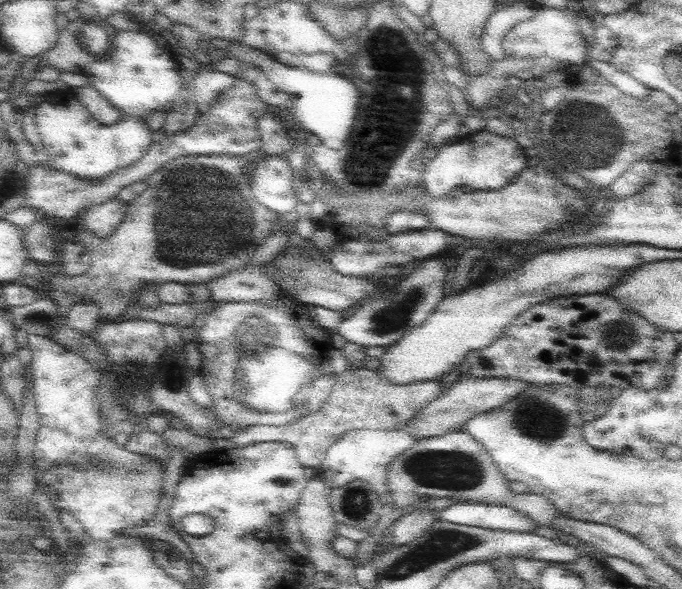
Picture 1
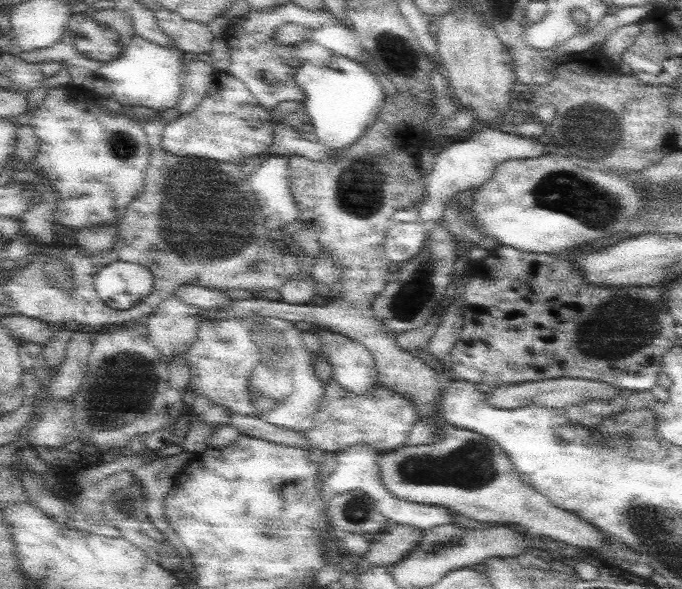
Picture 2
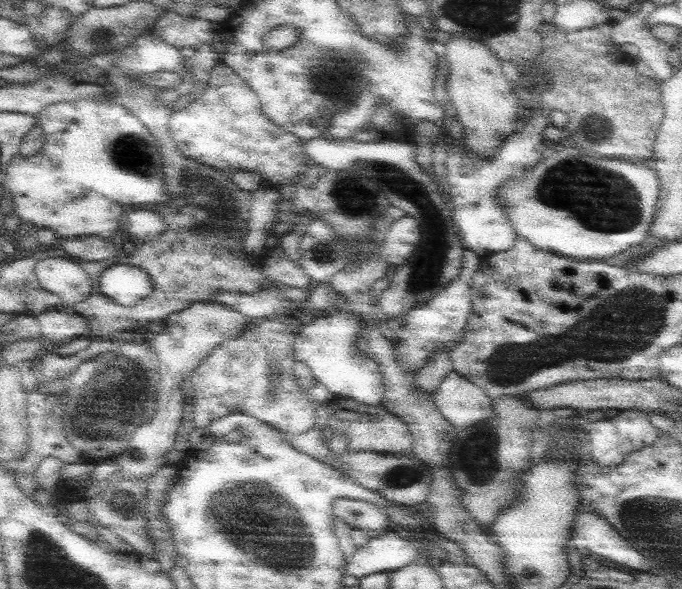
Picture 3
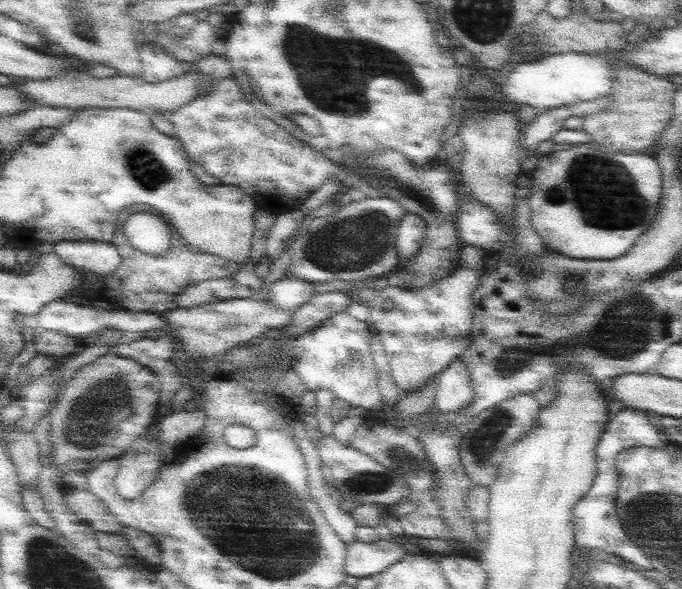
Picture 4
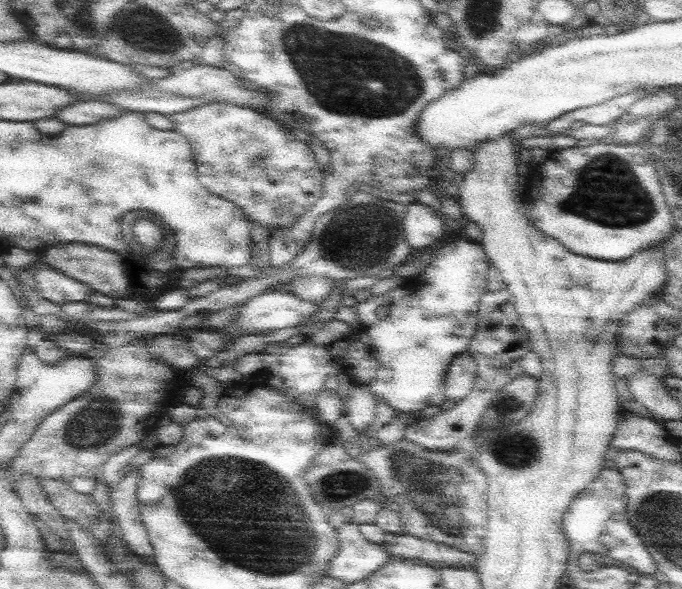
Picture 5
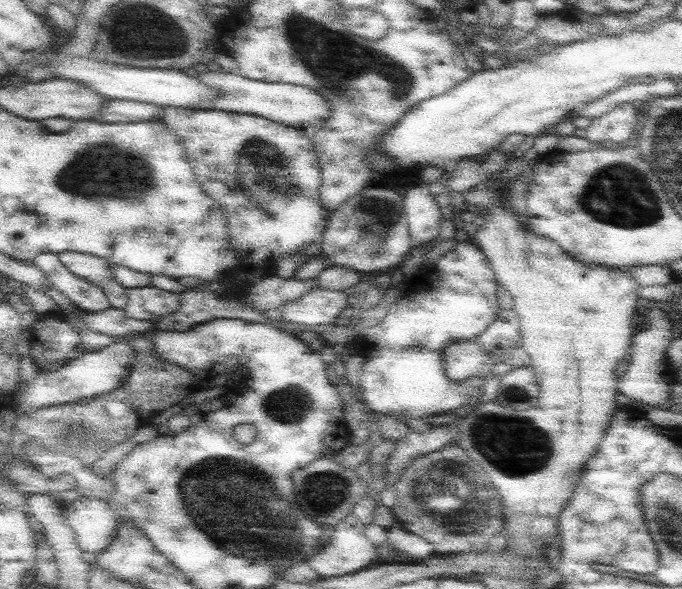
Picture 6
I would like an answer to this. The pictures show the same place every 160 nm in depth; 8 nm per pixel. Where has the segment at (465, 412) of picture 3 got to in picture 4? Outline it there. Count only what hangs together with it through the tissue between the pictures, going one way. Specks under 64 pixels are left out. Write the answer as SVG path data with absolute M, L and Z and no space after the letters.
M458 357L439 375L435 394L435 405L439 410L454 414L467 409L473 403L475 390L470 371L463 360Z

